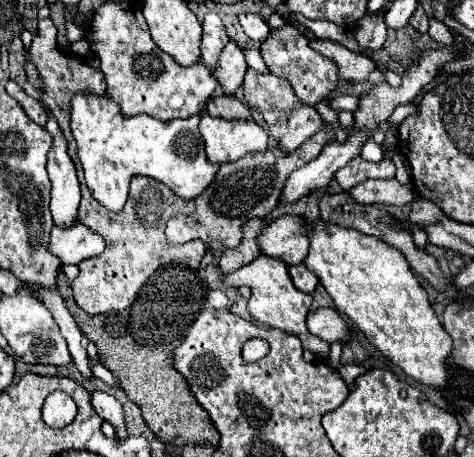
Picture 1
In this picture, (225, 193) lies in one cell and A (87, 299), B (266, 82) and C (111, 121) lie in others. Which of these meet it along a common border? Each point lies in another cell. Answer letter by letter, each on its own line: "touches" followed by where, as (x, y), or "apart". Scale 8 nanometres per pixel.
A: touches (190, 240)
B: touches (300, 146)
C: touches (208, 184)

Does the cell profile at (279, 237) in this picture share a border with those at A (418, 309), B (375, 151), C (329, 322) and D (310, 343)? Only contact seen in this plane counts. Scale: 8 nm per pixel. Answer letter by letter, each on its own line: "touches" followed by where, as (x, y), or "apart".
A: touches (309, 242)
B: apart
C: apart
D: touches (276, 257)

